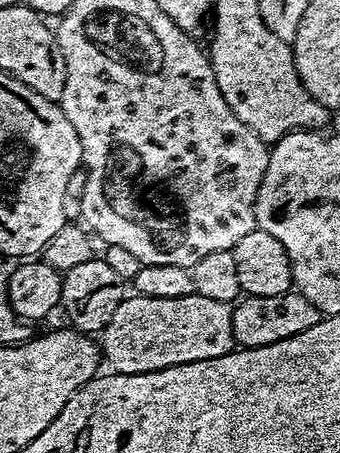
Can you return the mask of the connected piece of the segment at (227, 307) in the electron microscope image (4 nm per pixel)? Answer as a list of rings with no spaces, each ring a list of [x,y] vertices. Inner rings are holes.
[[[132,294],[121,302],[118,310],[114,310],[114,318],[110,318],[98,343],[107,367],[109,364],[112,367],[109,369],[121,376],[161,372],[190,362],[202,362],[233,351],[232,310],[233,305],[229,302],[218,302],[214,298],[202,298],[195,294],[186,298],[150,298]]]

